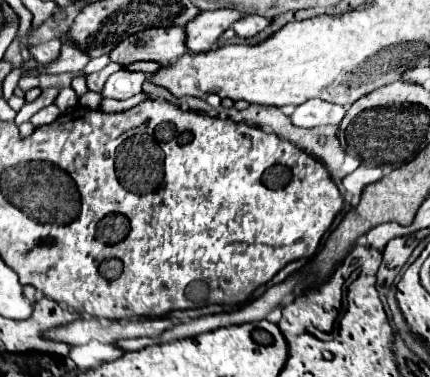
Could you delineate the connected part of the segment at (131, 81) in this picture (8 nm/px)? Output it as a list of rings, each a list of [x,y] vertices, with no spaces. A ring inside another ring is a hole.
[[[119,70],[119,72],[115,72],[113,76],[107,78],[101,96],[103,98],[117,98],[117,100],[131,98],[131,96],[141,92],[141,86],[143,86],[145,78],[147,78],[147,74],[143,74],[143,72]]]

